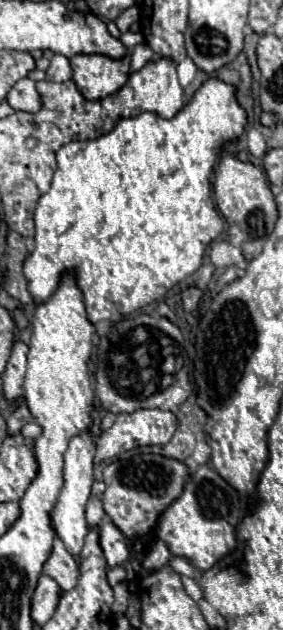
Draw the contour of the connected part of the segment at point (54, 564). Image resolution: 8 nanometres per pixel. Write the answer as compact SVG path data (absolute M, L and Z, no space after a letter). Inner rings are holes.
M54 537L54 547L52 547L50 557L46 559L46 563L42 567L42 573L52 577L60 585L62 591L70 591L78 583L76 561L72 559L72 555L66 551L64 543L58 537Z

